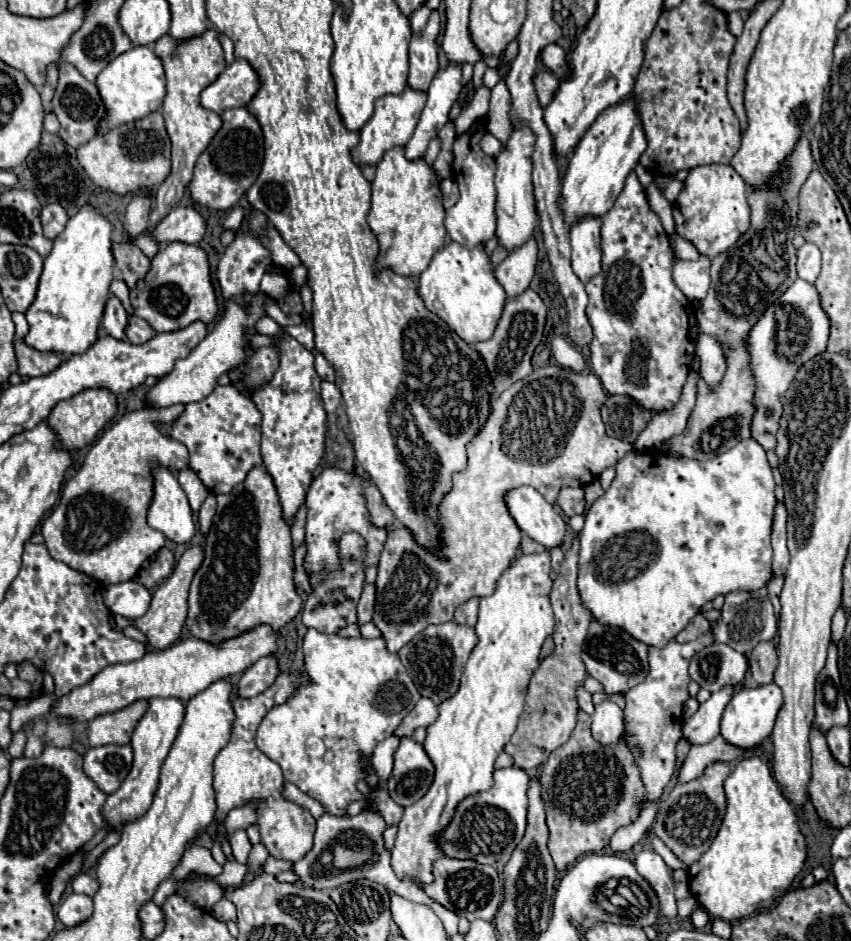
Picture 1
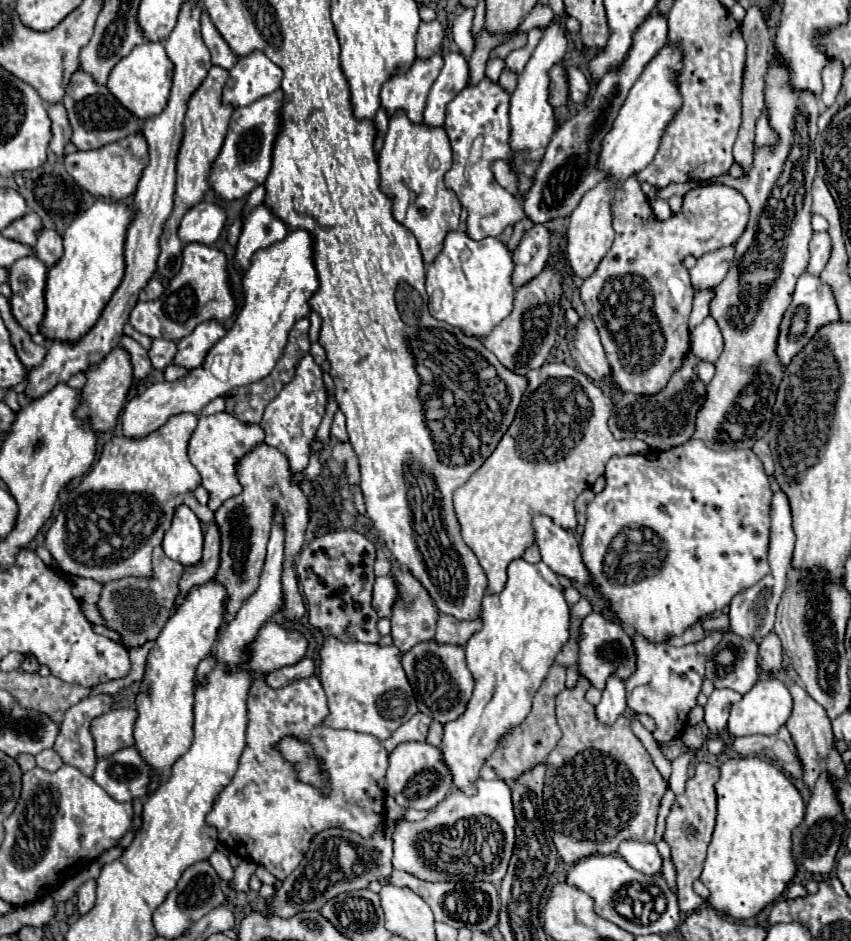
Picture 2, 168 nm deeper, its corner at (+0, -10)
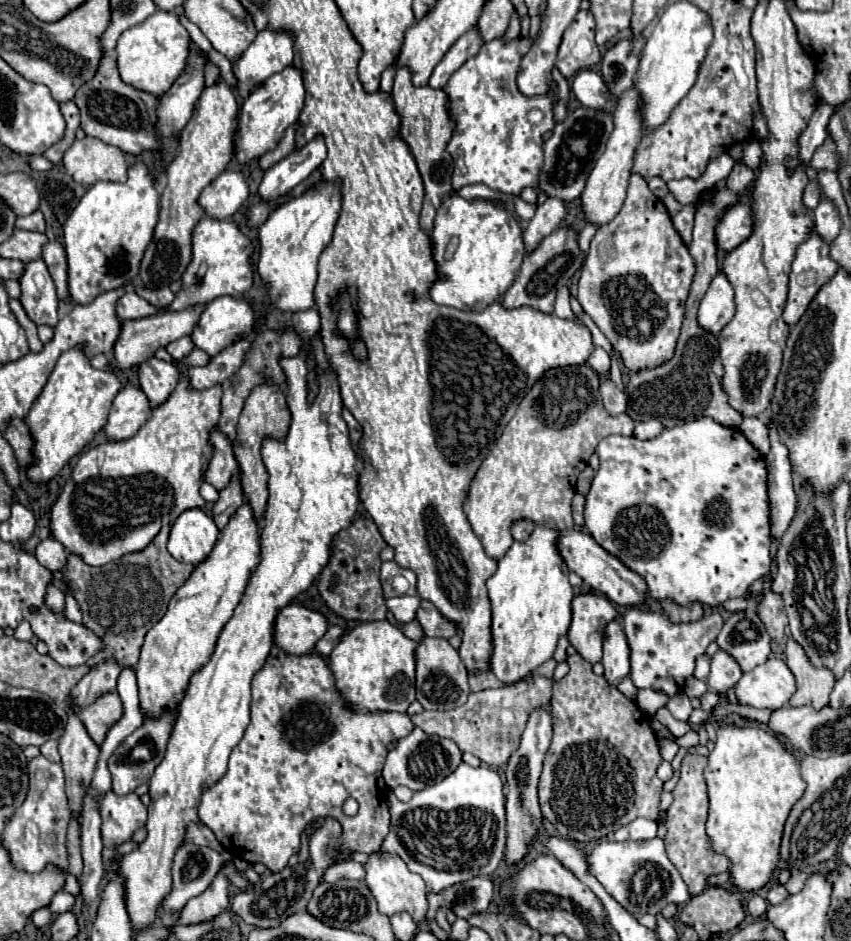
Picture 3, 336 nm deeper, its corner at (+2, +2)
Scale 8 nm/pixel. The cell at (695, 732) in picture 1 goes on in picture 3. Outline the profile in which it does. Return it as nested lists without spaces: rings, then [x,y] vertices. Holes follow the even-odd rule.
[[[718,650],[712,656],[712,670],[708,676],[708,688],[716,694],[726,694],[742,678],[740,664],[728,654]]]

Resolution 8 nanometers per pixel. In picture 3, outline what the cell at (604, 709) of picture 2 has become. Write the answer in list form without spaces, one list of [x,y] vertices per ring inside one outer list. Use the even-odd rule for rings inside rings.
[[[612,620],[604,630],[604,676],[612,686],[630,672],[630,648],[626,644],[626,634],[622,632],[622,624]]]

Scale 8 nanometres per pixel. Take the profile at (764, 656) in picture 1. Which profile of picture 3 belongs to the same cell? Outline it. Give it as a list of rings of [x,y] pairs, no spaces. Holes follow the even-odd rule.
[[[766,592],[758,602],[758,616],[764,622],[768,634],[774,642],[782,640],[786,634],[786,612],[782,608],[782,596],[776,592]]]

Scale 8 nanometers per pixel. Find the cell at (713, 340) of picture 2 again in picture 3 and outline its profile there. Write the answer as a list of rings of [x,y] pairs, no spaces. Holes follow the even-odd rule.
[[[718,272],[710,282],[708,292],[702,298],[698,308],[698,324],[712,334],[720,334],[720,330],[734,318],[734,290],[728,278]]]

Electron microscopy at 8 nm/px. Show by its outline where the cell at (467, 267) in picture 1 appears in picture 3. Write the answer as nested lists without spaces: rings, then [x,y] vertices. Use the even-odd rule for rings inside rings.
[[[452,192],[442,200],[434,224],[434,260],[440,278],[430,290],[432,300],[458,310],[484,310],[488,304],[500,300],[516,280],[516,272],[526,254],[516,216],[492,200],[466,200],[458,192]],[[448,244],[456,244],[450,256],[446,254]]]

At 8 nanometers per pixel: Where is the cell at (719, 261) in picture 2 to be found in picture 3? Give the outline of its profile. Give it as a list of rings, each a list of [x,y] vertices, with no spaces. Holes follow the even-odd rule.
[[[748,202],[732,206],[716,228],[718,248],[722,248],[724,252],[732,252],[736,246],[740,246],[744,240],[750,238],[752,226],[754,226],[752,206]]]

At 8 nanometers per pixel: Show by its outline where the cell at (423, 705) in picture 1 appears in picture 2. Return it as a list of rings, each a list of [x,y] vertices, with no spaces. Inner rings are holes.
[[[258,674],[252,680],[250,692],[248,692],[248,728],[246,728],[246,748],[240,756],[238,770],[228,786],[220,790],[220,794],[214,800],[212,810],[206,816],[206,822],[216,826],[218,840],[236,852],[242,858],[252,858],[254,862],[268,868],[278,880],[284,880],[304,858],[306,850],[310,848],[310,842],[314,834],[338,826],[344,830],[358,832],[362,838],[370,838],[374,828],[384,822],[384,774],[388,768],[388,754],[402,742],[424,742],[432,724],[432,718],[418,712],[414,714],[406,724],[402,724],[388,740],[380,742],[370,734],[360,734],[354,730],[334,730],[324,728],[322,720],[326,718],[326,694],[322,690],[322,684],[318,676],[310,676],[304,680],[296,680],[296,684],[288,684],[280,690],[274,690],[266,686],[264,676]],[[292,734],[296,738],[306,738],[312,742],[314,752],[318,758],[322,758],[328,774],[330,774],[330,794],[322,796],[316,788],[302,784],[296,780],[296,774],[292,766],[272,748],[282,736]]]

